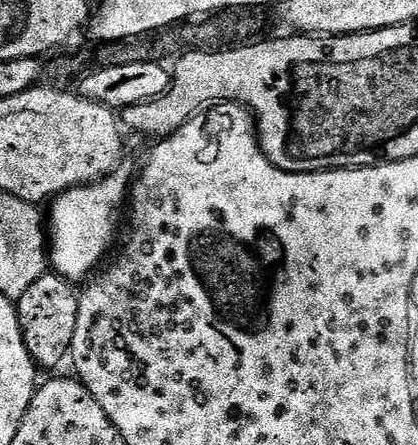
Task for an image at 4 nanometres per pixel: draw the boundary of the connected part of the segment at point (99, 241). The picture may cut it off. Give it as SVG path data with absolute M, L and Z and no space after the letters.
M121 165L105 178L84 187L72 187L52 200L51 267L56 274L68 281L85 281L94 274L93 266L108 253L117 235L117 210L126 206L130 191L131 174Z

